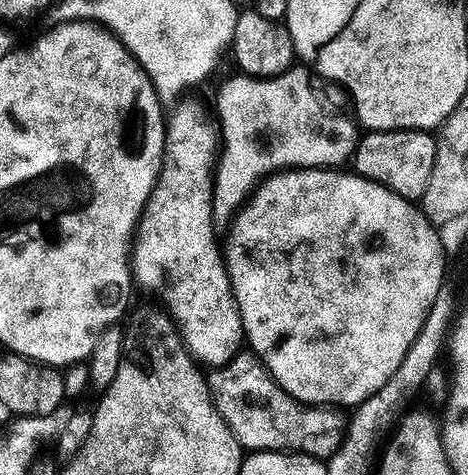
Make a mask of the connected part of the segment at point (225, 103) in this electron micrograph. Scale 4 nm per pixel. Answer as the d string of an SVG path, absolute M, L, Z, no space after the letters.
M293 65L280 75L275 75L269 79L259 79L253 75L235 73L229 79L224 79L220 83L220 88L216 91L216 115L220 118L220 129L218 127L218 158L214 163L214 174L212 177L212 221L217 225L231 224L237 217L237 212L251 199L253 192L271 175L280 171L294 171L298 167L327 167L329 169L339 168L351 160L353 152L356 151L356 141L358 138L358 127L351 118L344 115L335 115L332 111L327 111L316 99L303 99L296 95L296 79L304 79L310 75L309 68L304 65Z

